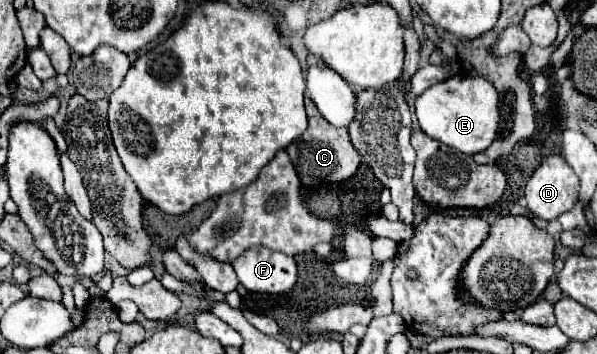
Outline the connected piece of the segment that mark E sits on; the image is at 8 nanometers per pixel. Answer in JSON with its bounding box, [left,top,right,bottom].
[416,75,506,155]

